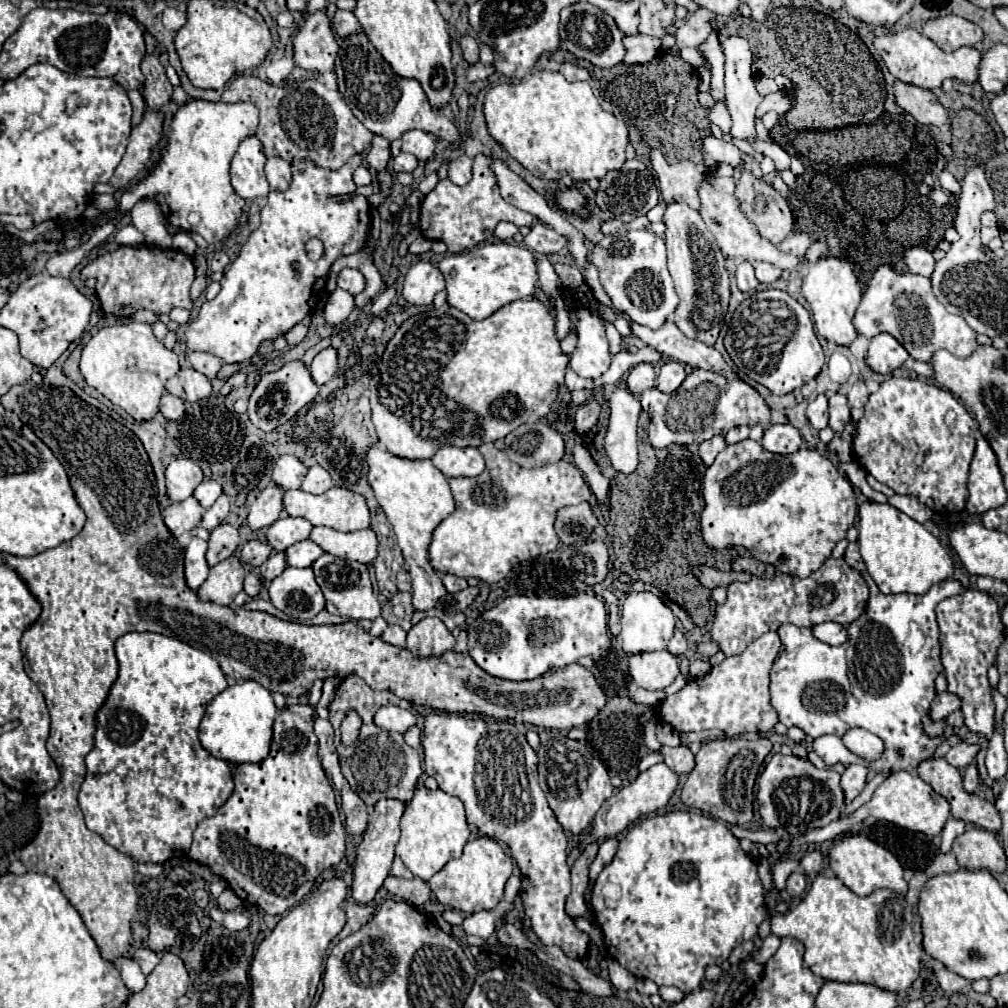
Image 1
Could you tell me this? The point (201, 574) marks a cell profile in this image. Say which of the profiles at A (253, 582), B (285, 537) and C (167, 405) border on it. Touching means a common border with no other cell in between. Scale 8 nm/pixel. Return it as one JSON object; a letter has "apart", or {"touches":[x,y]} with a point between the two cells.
{"A":"apart","B":"apart","C":"apart"}

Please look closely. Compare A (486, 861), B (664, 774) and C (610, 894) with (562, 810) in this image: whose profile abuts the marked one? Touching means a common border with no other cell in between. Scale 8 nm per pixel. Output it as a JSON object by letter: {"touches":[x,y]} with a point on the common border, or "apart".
{"A":"apart","B":{"touches":[600,807]},"C":"apart"}

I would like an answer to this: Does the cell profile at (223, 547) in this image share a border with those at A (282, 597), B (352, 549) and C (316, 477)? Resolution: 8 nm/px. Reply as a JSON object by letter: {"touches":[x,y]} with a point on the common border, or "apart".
{"A":"apart","B":"apart","C":"apart"}

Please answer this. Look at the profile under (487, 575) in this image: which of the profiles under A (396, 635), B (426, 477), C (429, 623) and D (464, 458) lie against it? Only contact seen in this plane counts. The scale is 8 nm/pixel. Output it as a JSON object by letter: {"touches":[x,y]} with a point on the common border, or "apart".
{"A":"apart","B":{"touches":[438,525]},"C":"apart","D":{"touches":[480,473]}}

